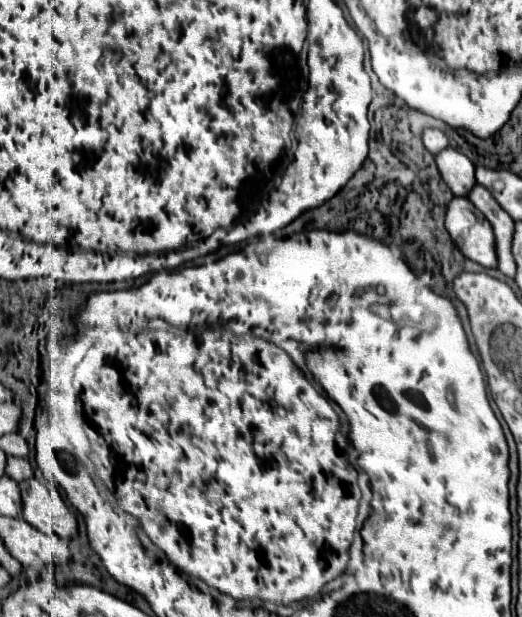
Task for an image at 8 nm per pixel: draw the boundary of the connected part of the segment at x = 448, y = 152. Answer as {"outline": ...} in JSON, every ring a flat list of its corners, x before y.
{"outline":[[444,148,434,156,442,180,448,184,454,196,468,196,470,188,476,184,474,164,454,148]]}

